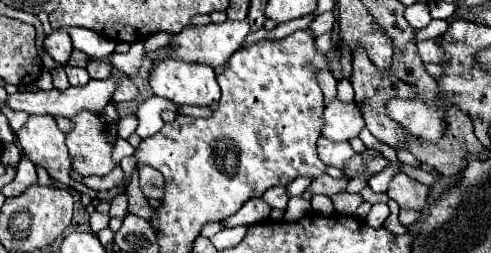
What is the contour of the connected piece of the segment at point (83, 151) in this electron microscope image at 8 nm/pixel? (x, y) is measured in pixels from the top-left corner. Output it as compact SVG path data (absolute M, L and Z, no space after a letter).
M79 111L73 119L73 129L67 133L67 147L71 155L73 171L81 175L107 175L113 169L111 145L107 141L107 123L93 111Z

